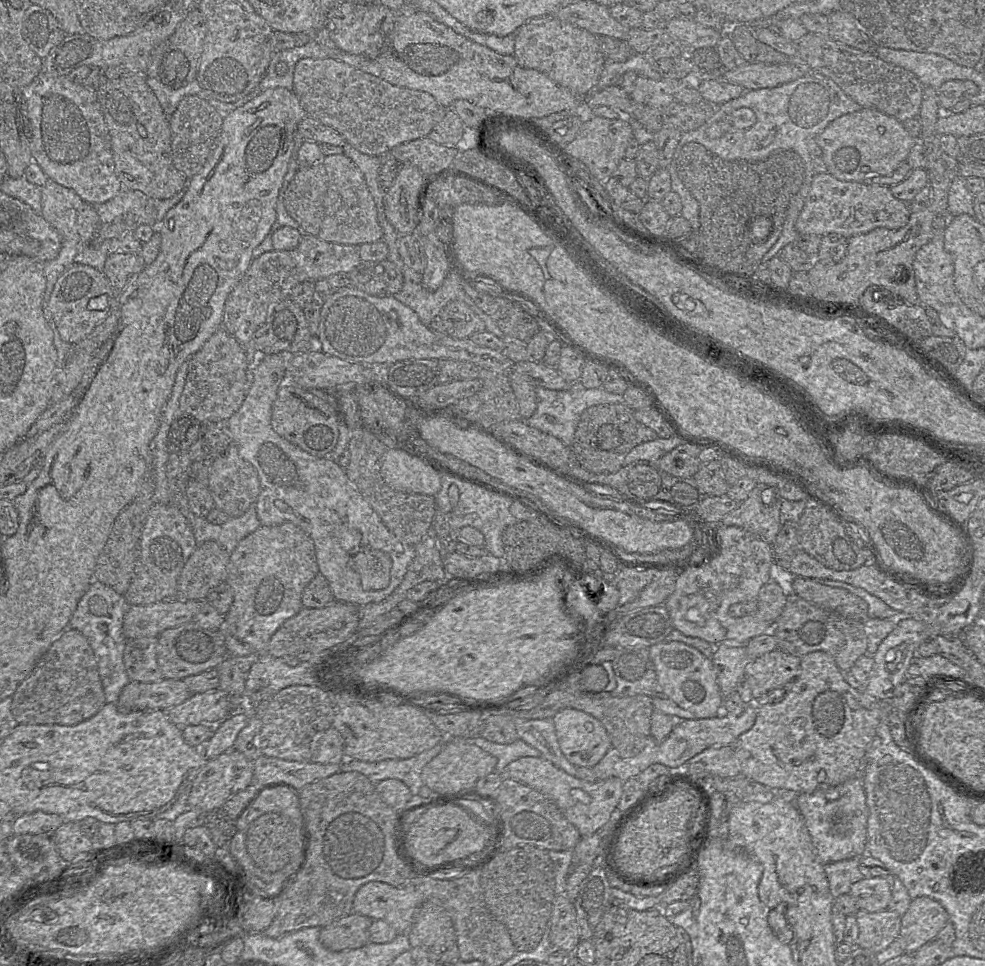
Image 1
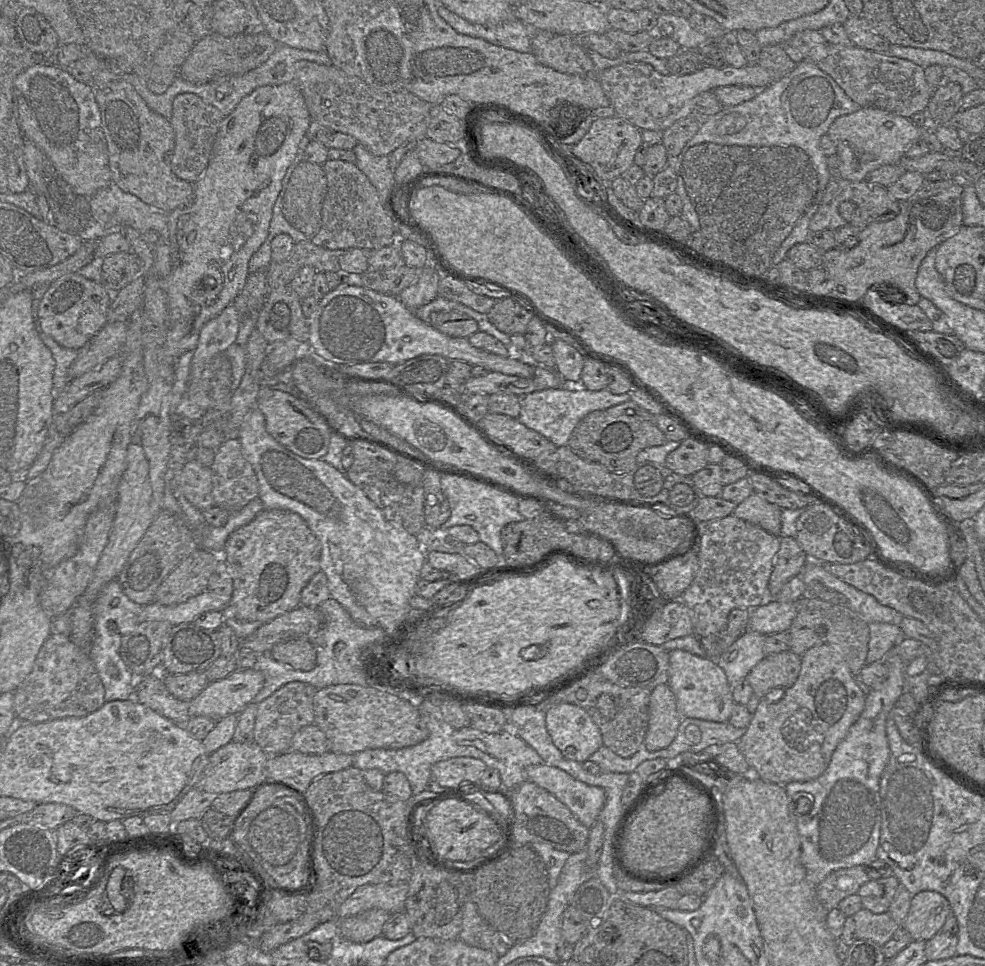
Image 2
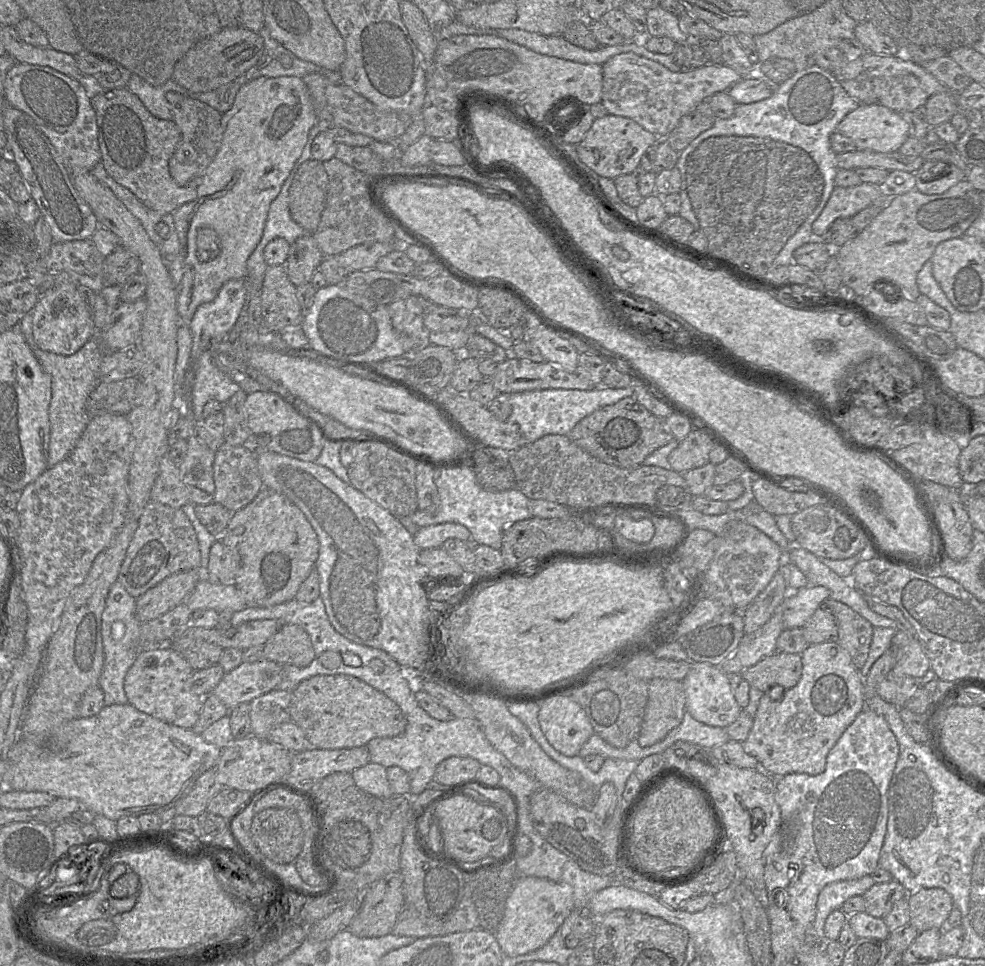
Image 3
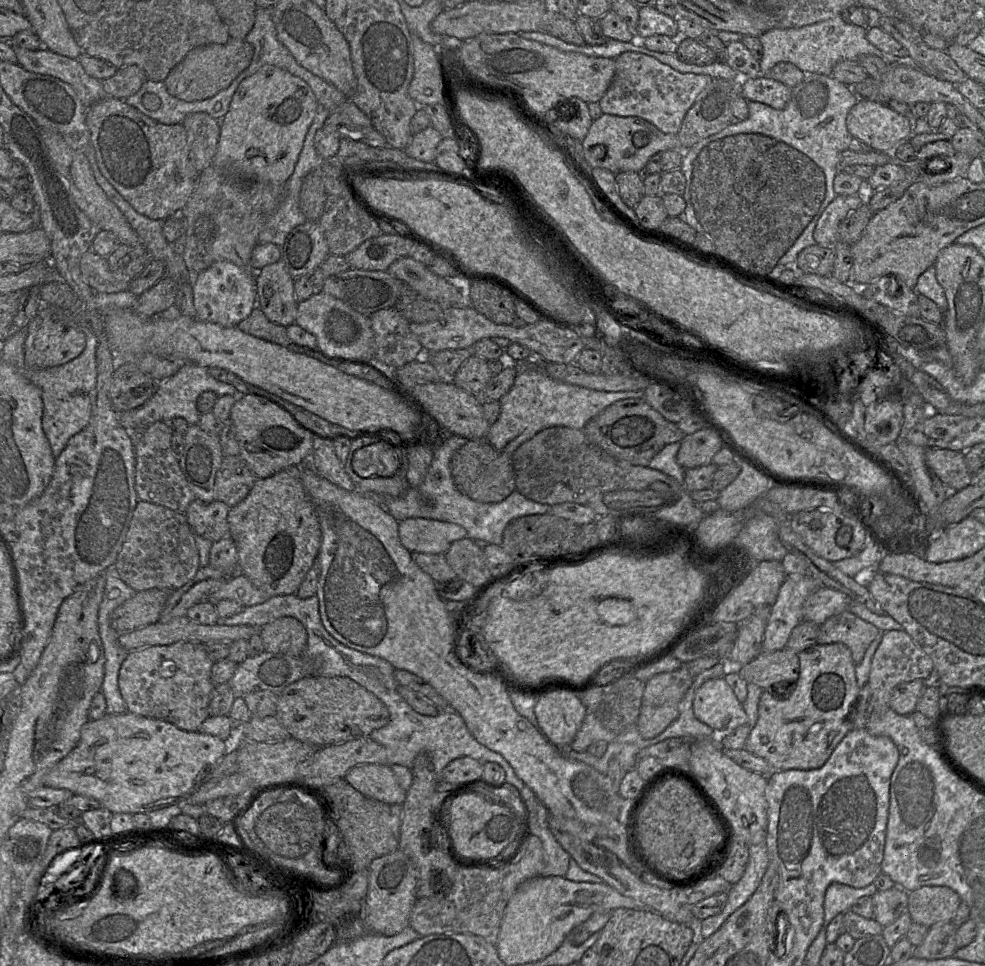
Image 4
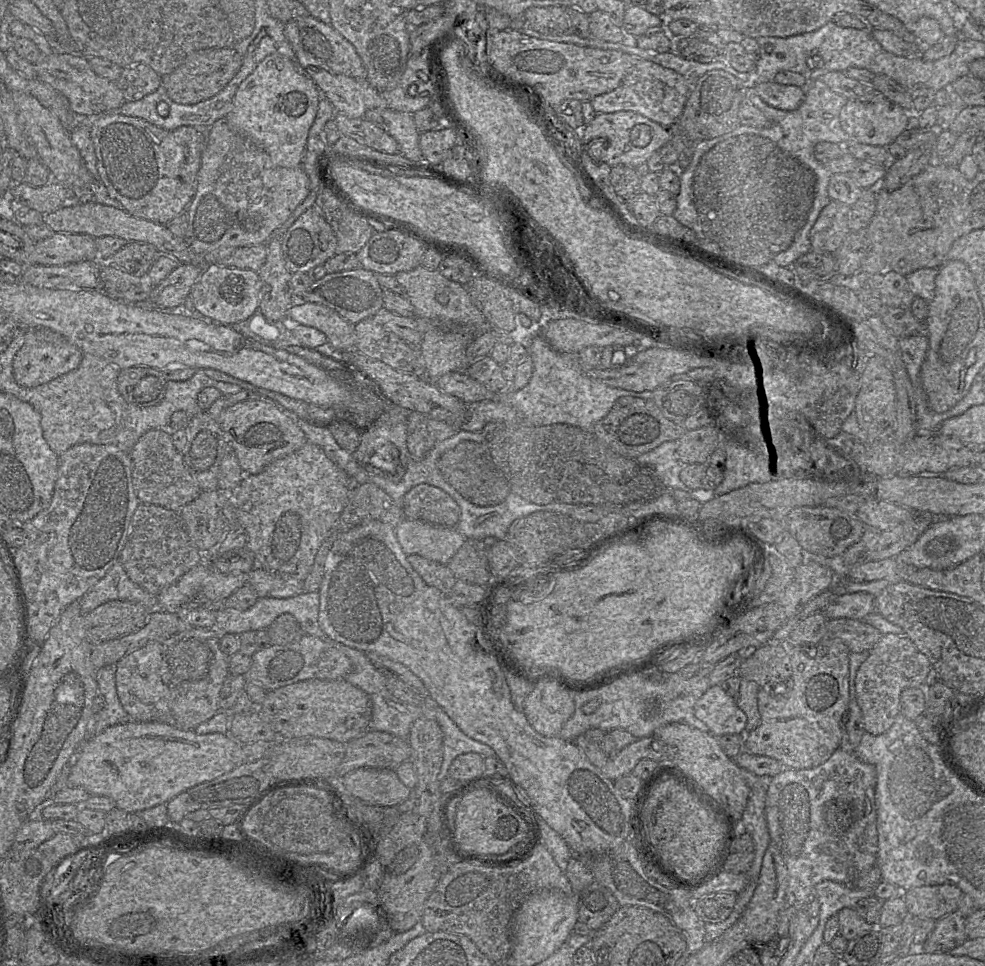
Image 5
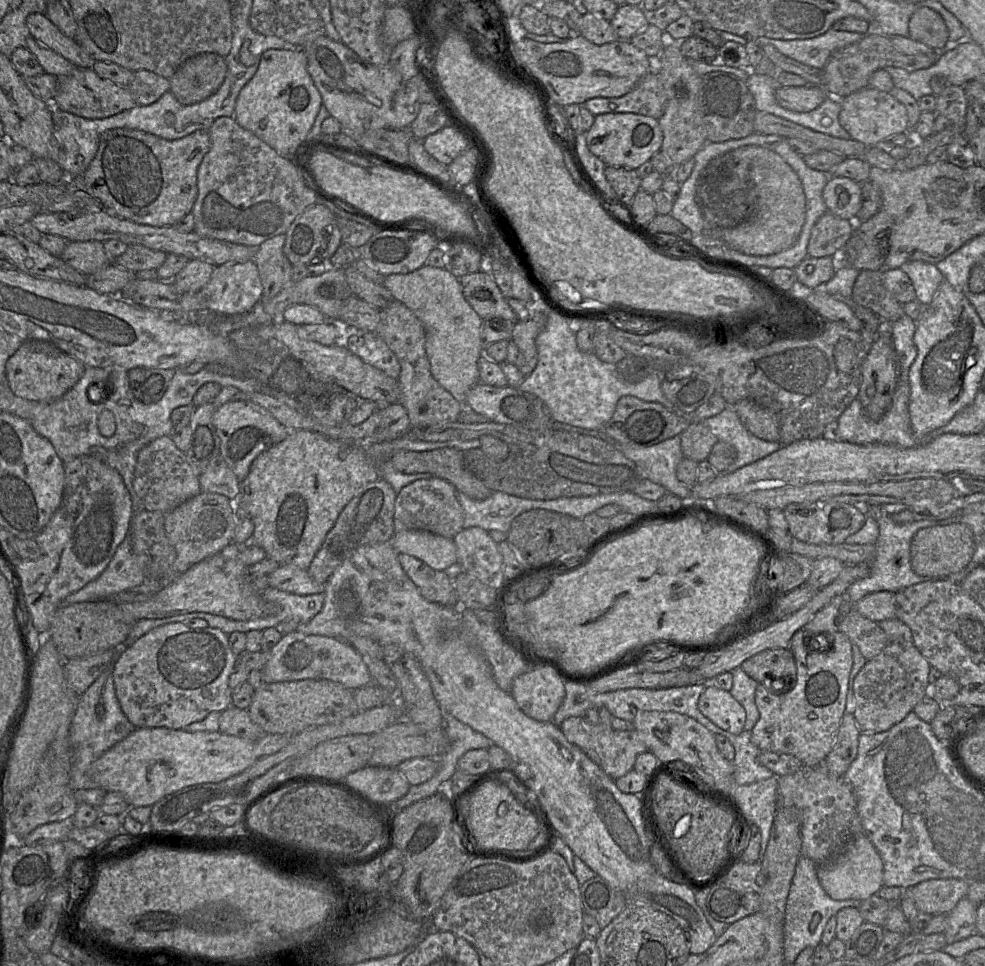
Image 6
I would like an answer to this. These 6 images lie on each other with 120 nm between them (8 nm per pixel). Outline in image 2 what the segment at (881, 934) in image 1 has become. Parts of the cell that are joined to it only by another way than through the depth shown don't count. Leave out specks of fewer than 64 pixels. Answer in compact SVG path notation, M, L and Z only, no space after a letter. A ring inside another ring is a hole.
M864 907L853 916L857 939L876 942L881 947L890 940L896 930L901 927L889 912L876 914Z

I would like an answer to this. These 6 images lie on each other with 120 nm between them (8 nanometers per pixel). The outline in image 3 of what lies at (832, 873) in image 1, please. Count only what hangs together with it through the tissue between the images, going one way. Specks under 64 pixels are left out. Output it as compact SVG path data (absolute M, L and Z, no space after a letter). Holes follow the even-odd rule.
M871 875L858 879L831 882L820 891L816 903L816 916L810 932L821 941L826 941L824 926L827 917L834 910L841 909L846 900L853 896L863 895L875 884Z

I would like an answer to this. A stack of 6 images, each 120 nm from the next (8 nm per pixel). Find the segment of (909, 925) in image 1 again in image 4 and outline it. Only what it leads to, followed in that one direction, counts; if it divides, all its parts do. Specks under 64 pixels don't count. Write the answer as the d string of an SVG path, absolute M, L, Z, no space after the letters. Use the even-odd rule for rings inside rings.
M922 886L908 893L908 912L914 923L930 928L950 921L961 901L948 886Z

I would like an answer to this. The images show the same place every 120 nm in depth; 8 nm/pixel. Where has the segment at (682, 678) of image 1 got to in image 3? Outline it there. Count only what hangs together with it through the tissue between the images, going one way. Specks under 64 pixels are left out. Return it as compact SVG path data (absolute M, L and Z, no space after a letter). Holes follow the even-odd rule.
M705 662L692 663L682 684L686 698L685 711L696 721L707 726L726 729L738 719L742 709L734 697L729 675L720 666Z

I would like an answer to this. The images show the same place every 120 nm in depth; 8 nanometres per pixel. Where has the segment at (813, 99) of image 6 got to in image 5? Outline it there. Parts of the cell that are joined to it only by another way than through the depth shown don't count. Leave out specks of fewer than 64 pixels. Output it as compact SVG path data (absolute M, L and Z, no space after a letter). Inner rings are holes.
M754 81L749 93L755 92L768 105L784 111L796 110L805 99L805 89L796 85L778 84L775 81Z

